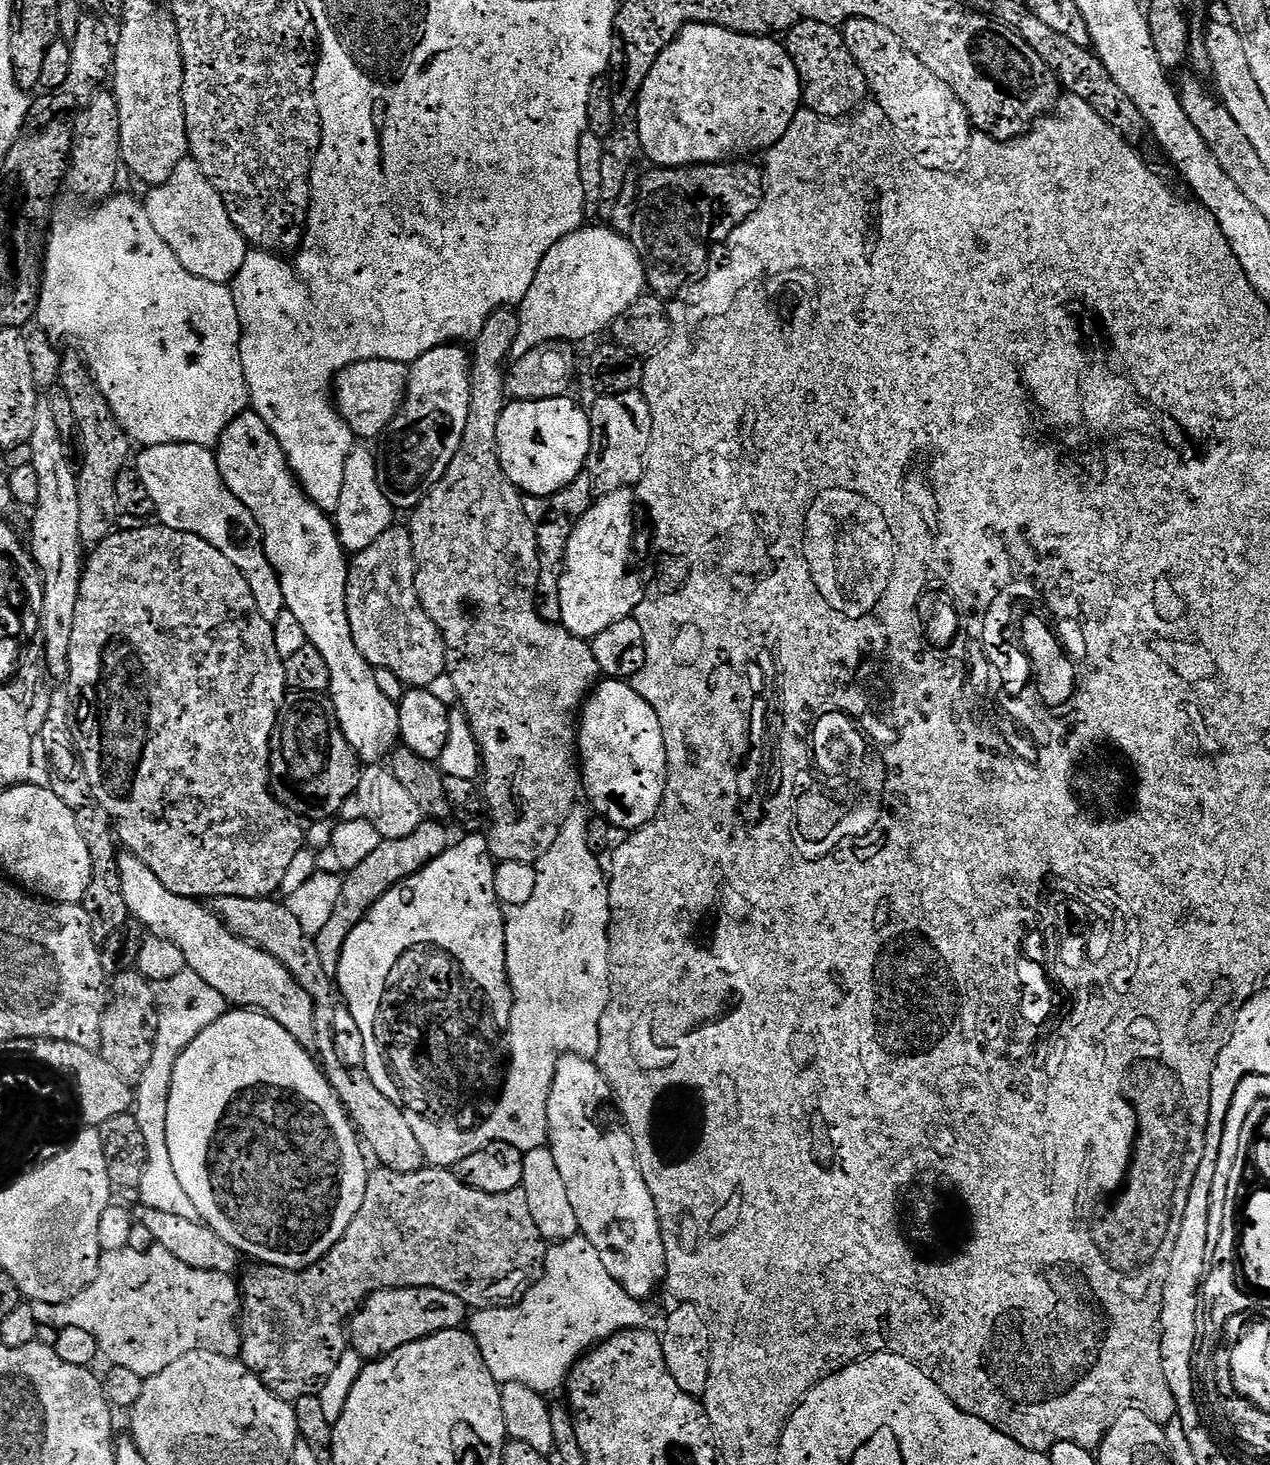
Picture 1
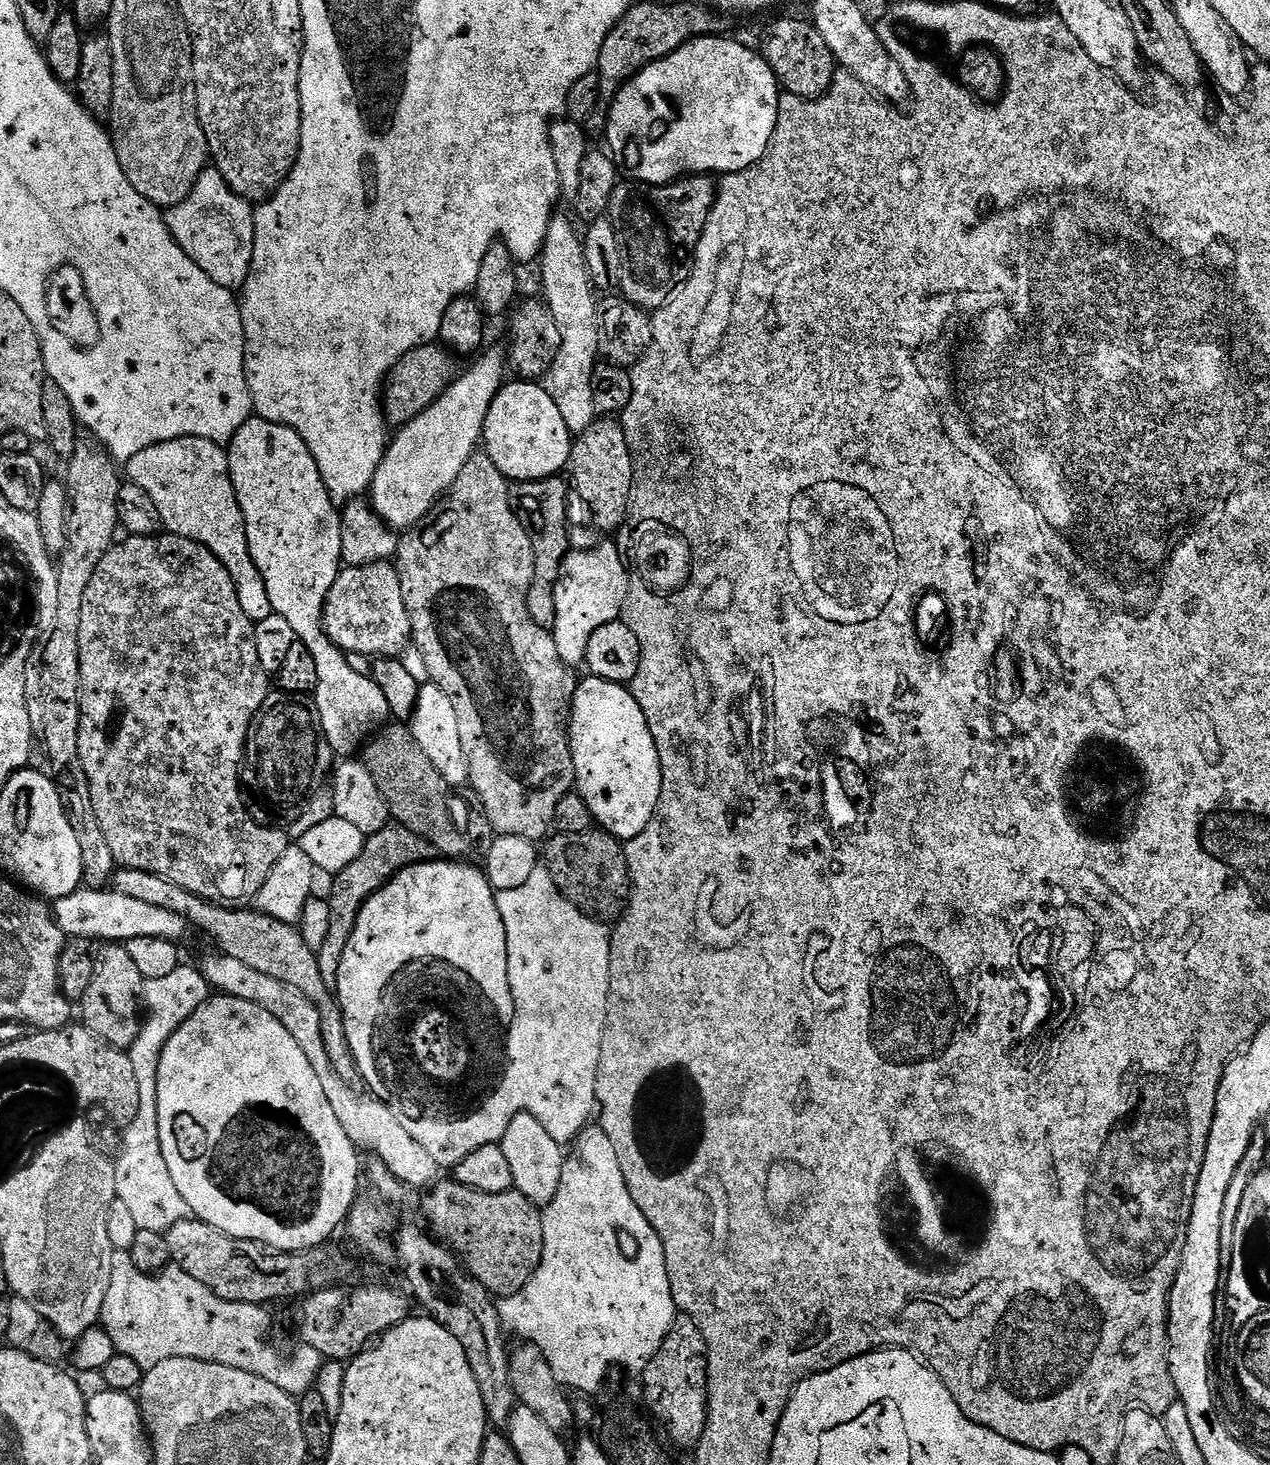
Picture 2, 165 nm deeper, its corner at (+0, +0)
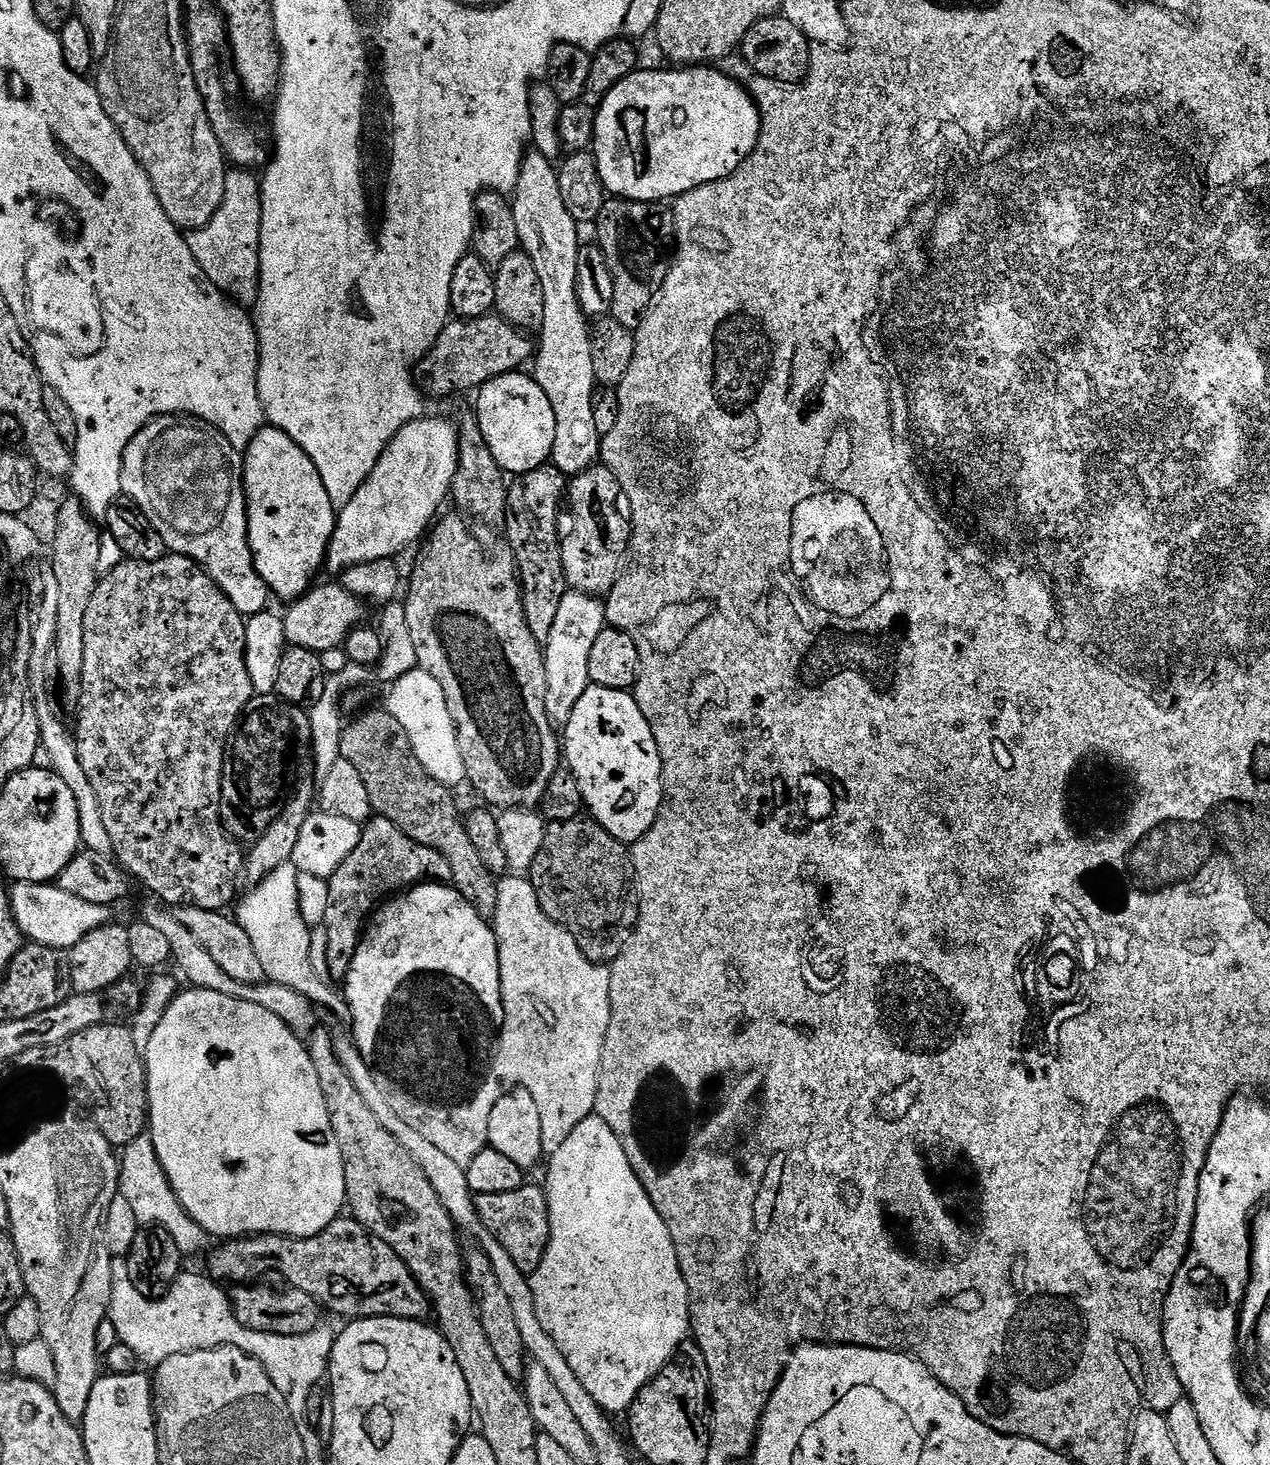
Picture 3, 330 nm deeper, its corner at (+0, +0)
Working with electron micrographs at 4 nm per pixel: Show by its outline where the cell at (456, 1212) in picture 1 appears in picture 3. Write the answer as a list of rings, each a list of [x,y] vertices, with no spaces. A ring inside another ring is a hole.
[[[528,1182],[523,1188],[510,1194],[476,1196],[475,1202],[476,1210],[486,1230],[490,1230],[490,1234],[494,1234],[498,1242],[502,1242],[506,1254],[514,1258],[518,1270],[522,1270],[525,1274],[536,1272],[550,1242],[550,1214],[545,1189],[535,1188],[532,1182]]]

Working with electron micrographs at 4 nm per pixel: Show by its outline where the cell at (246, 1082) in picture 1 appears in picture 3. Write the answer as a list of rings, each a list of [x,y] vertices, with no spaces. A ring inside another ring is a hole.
[[[189,987],[188,992],[181,991],[172,1004],[166,1010],[166,1014],[162,1014],[162,1022],[154,1029],[154,1034],[150,1037],[150,1042],[144,1051],[144,1070],[148,1073],[148,1126],[147,1131],[150,1133],[154,1150],[157,1152],[158,1162],[165,1172],[169,1185],[172,1187],[174,1194],[177,1196],[178,1202],[181,1203],[186,1214],[190,1216],[202,1228],[208,1232],[212,1238],[244,1238],[249,1234],[267,1234],[269,1236],[313,1236],[322,1230],[326,1230],[326,1226],[330,1226],[330,1222],[341,1219],[342,1210],[345,1211],[347,1201],[346,1186],[346,1170],[342,1158],[342,1151],[339,1150],[338,1140],[334,1136],[334,1127],[330,1122],[330,1115],[327,1114],[326,1099],[322,1094],[321,1083],[318,1082],[317,1071],[311,1062],[311,1054],[308,1053],[305,1041],[301,1039],[297,1033],[286,1026],[286,1022],[282,1022],[282,1018],[278,1018],[278,1014],[270,1014],[270,1010],[266,1010],[266,1006],[258,1006],[254,1002],[246,1002],[242,998],[234,998],[230,994],[218,994],[218,990],[202,990],[201,988]]]

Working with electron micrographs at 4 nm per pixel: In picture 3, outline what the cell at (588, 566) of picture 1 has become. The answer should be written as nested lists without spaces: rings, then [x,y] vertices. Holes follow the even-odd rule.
[[[568,590],[561,599],[550,630],[548,643],[543,645],[544,665],[546,666],[546,694],[544,705],[546,714],[553,725],[563,726],[568,723],[578,698],[590,686],[590,646],[602,634],[606,627],[605,605],[597,597]]]

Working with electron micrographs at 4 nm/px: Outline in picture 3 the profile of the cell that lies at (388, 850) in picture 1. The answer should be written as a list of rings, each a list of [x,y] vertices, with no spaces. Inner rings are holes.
[[[376,816],[369,819],[363,825],[358,846],[354,846],[346,862],[342,862],[342,866],[338,866],[338,870],[334,870],[327,880],[330,898],[326,902],[326,918],[322,925],[326,930],[326,946],[322,949],[322,957],[329,966],[327,979],[332,982],[346,980],[366,921],[389,897],[417,884],[448,882],[451,879],[450,862],[446,862],[438,850],[414,842],[414,838],[402,834],[402,830],[398,830],[398,826],[386,818]]]

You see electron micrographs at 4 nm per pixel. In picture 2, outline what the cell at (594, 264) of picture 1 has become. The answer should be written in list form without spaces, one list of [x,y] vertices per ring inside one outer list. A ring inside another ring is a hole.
[[[484,360],[476,364],[468,373],[457,375],[445,392],[439,396],[418,418],[414,418],[391,437],[384,450],[384,457],[372,479],[370,503],[377,516],[389,529],[411,530],[440,503],[444,493],[452,488],[452,483],[462,472],[462,466],[477,451],[484,435],[486,414],[502,387],[500,364],[496,360]]]

